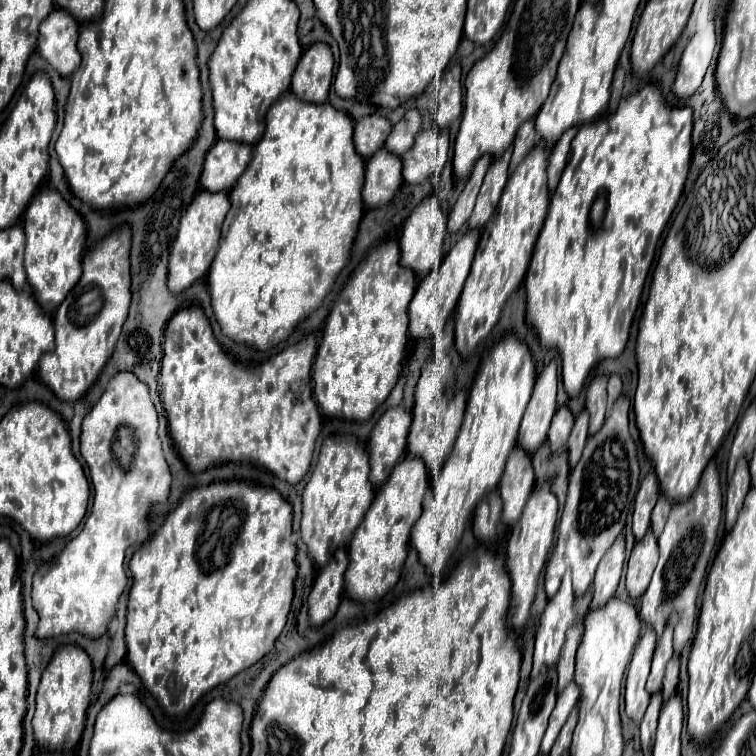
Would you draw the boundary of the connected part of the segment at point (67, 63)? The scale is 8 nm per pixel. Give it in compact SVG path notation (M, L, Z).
M53 9L45 23L41 23L37 51L53 69L63 77L69 77L81 63L77 37L79 23L67 11Z

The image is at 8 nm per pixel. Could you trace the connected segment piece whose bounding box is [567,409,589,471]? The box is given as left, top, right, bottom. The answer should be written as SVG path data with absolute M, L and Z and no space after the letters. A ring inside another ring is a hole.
M581 411L575 419L575 427L571 431L569 437L569 471L573 471L573 467L577 465L577 459L581 459L585 441L587 441L587 425L589 425L589 411Z

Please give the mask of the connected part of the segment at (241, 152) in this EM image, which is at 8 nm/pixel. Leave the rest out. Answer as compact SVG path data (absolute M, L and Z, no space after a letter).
M219 139L205 157L201 187L211 193L219 193L219 191L229 193L237 183L241 171L245 171L245 167L249 165L251 155L253 155L253 147Z

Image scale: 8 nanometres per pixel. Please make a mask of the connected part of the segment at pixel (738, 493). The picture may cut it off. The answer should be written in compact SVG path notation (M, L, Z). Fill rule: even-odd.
M741 459L737 469L735 469L733 481L727 487L727 501L725 501L725 529L727 531L733 529L733 525L737 521L737 515L739 515L739 509L741 509L743 499L749 493L749 489L751 489L749 463L745 459Z

